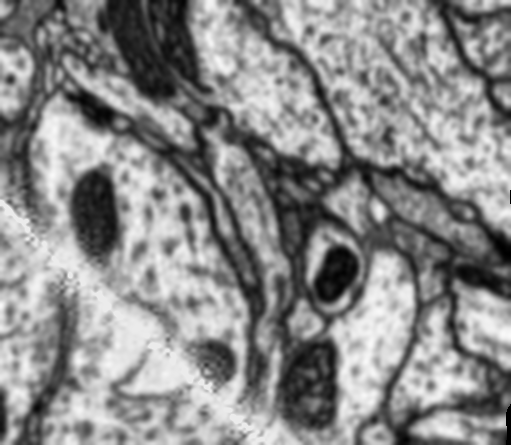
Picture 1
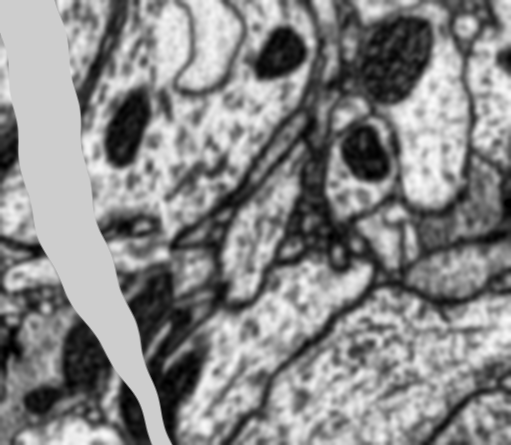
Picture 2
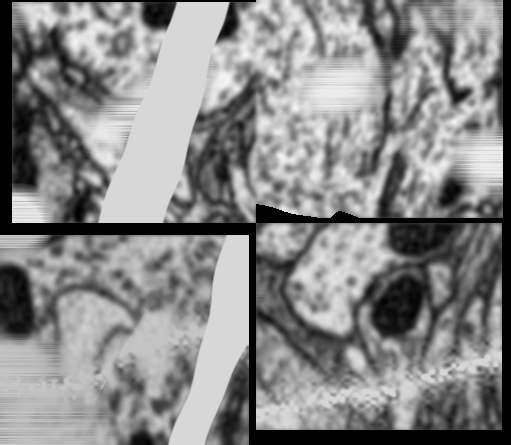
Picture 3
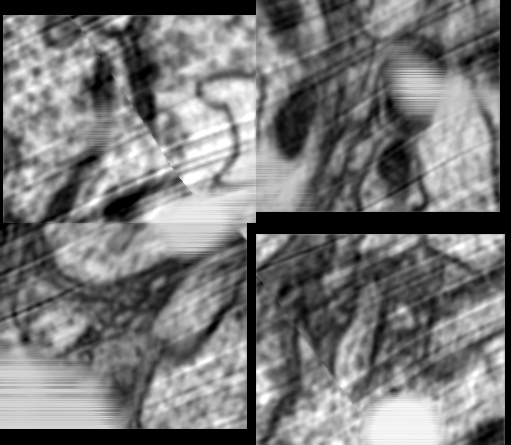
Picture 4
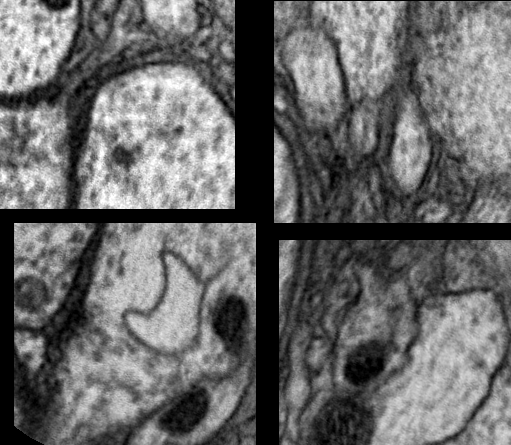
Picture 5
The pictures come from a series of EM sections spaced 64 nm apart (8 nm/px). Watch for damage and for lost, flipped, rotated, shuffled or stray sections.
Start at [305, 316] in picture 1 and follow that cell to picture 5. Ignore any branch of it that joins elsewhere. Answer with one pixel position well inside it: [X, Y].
[315, 356]

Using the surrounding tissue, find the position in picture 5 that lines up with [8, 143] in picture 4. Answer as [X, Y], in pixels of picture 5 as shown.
[6, 157]

